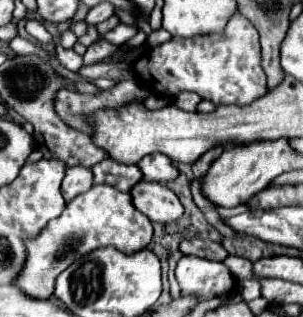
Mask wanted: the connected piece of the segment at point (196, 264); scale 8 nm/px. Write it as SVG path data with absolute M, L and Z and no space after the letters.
M183 256L175 268L181 294L195 294L201 300L227 296L237 290L235 276L223 262L211 262L197 256Z

